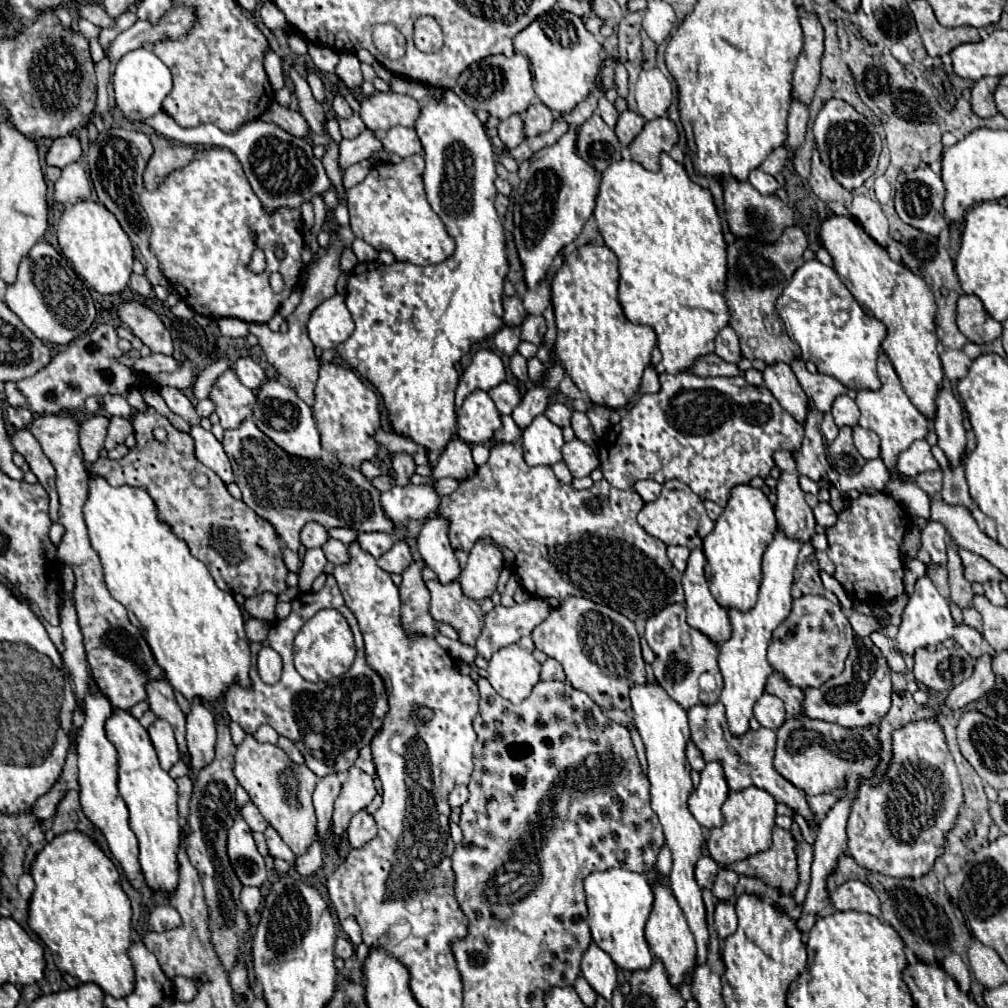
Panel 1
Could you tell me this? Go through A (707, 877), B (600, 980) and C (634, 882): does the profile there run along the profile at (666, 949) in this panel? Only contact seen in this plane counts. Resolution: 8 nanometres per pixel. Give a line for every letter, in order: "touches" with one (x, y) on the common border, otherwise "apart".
A: apart
B: apart
C: touches (646, 922)

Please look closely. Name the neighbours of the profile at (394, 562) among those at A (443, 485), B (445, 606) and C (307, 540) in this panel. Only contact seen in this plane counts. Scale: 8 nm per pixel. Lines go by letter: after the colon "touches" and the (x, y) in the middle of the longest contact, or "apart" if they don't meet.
A: apart
B: apart
C: apart

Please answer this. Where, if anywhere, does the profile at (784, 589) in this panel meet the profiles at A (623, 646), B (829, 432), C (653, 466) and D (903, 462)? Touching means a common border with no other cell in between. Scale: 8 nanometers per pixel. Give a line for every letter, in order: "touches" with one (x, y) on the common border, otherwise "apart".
A: apart
B: apart
C: apart
D: apart

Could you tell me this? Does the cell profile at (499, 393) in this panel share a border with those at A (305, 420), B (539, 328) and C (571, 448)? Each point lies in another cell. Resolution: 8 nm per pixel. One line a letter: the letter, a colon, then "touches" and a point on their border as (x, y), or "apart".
A: apart
B: apart
C: apart

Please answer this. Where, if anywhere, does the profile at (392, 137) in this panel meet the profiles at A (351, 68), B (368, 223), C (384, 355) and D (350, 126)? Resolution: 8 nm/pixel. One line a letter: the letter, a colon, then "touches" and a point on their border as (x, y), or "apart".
A: apart
B: touches (412, 155)
C: touches (418, 138)
D: apart

